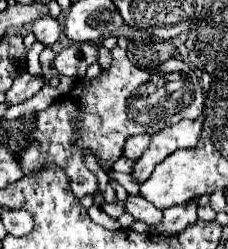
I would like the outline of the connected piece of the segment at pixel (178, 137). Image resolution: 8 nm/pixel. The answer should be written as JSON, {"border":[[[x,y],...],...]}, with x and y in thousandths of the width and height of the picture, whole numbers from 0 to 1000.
{"border":[[[789,486],[772,502],[737,502],[693,542],[667,542],[667,566],[632,622],[596,647],[588,711],[605,735],[632,735],[658,711],[658,687],[719,647],[737,622],[754,622],[772,598],[851,598],[877,582],[877,534],[886,494],[877,486]]]}

